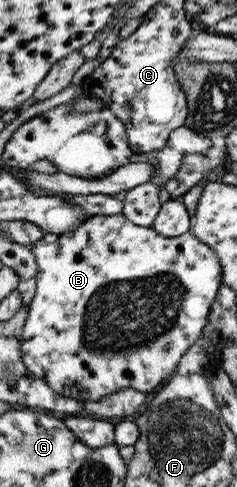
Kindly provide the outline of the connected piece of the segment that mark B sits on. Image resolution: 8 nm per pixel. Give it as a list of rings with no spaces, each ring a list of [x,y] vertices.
[[[123,214],[96,215],[83,220],[73,231],[61,234],[53,232],[43,232],[43,236],[35,243],[28,245],[33,259],[35,259],[36,273],[34,279],[36,288],[28,303],[27,311],[21,333],[17,336],[19,340],[19,350],[21,350],[21,360],[25,368],[31,374],[45,380],[49,387],[56,394],[61,394],[64,398],[71,398],[82,403],[85,401],[95,401],[100,397],[121,391],[121,389],[135,389],[143,393],[150,393],[157,385],[163,383],[167,375],[171,375],[181,355],[199,337],[209,311],[211,303],[217,295],[217,289],[221,285],[221,264],[217,256],[207,245],[198,240],[190,231],[177,237],[165,237],[153,231],[150,227],[137,226],[131,221],[127,221]]]

